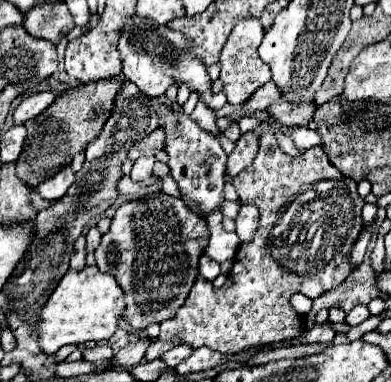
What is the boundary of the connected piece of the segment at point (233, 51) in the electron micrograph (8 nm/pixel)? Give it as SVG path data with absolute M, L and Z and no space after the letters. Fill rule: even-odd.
M247 17L247 19L241 19L235 29L231 31L223 51L221 51L221 57L219 57L219 65L221 65L221 75L219 79L223 81L223 93L227 95L227 101L231 105L241 105L245 103L257 87L265 85L267 81L271 81L271 71L267 67L267 63L263 63L257 55L257 47L263 39L263 25L257 17Z

